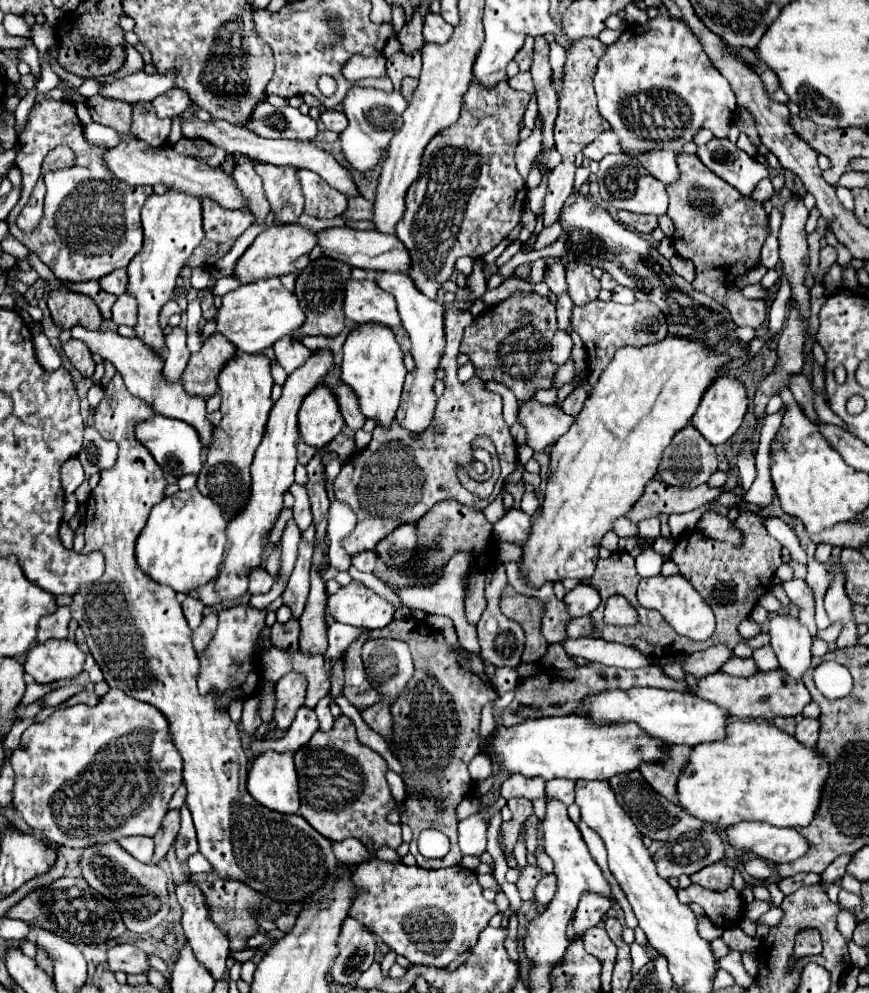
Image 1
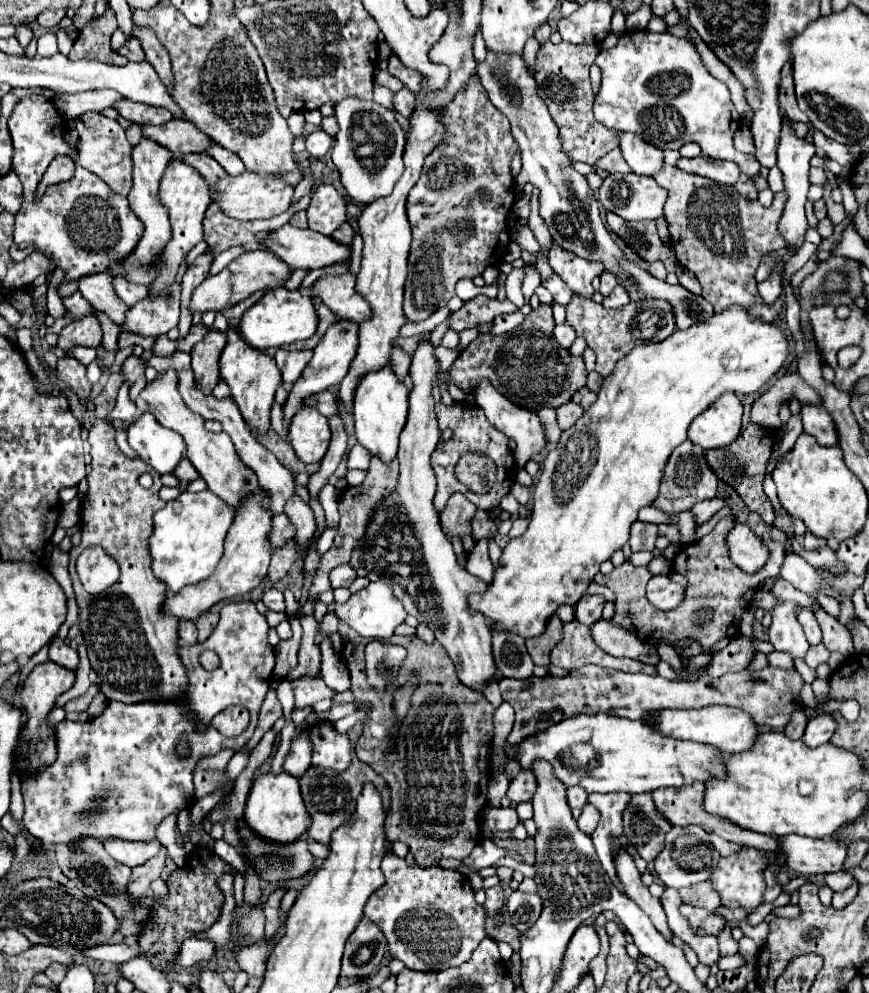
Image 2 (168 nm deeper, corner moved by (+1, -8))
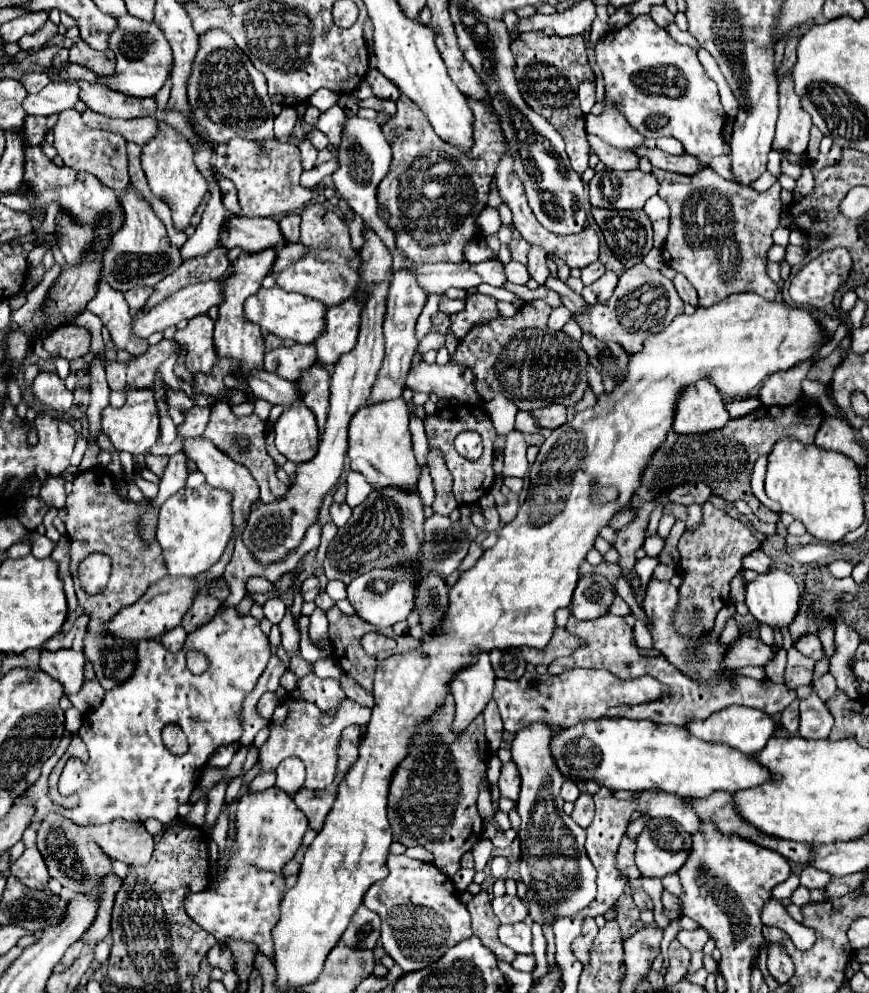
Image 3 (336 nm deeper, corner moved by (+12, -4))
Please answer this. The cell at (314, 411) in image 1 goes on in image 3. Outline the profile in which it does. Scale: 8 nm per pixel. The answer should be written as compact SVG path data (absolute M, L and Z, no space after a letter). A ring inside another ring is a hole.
M302 402L292 404L282 412L278 422L274 424L274 434L278 452L294 464L308 462L318 452L316 418Z

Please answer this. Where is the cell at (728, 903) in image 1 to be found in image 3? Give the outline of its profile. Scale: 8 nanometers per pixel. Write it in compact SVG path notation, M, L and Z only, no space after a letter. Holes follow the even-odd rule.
M696 928L696 930L680 930L678 932L678 942L684 946L684 948L688 948L690 952L696 952L696 950L702 950L704 948L704 944L708 942L708 932L704 932L702 928Z

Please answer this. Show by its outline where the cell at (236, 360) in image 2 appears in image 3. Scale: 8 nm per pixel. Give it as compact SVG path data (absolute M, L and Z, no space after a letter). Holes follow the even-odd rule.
M274 248L256 252L256 254L242 254L238 260L232 262L230 276L224 284L224 304L220 304L220 316L218 316L216 328L214 328L214 346L216 346L216 352L220 358L228 356L228 358L236 358L242 362L240 374L246 374L252 368L262 368L264 338L262 338L260 328L256 328L256 324L244 320L244 302L248 296L252 296L260 290L262 280L272 272L274 260L276 260Z

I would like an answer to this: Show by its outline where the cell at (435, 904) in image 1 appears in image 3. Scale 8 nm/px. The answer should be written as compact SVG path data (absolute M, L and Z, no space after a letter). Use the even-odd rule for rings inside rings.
M406 854L388 856L388 878L370 886L364 904L382 918L384 950L404 972L416 972L440 956L448 948L472 936L470 914L458 900L454 884L434 864L412 860Z

